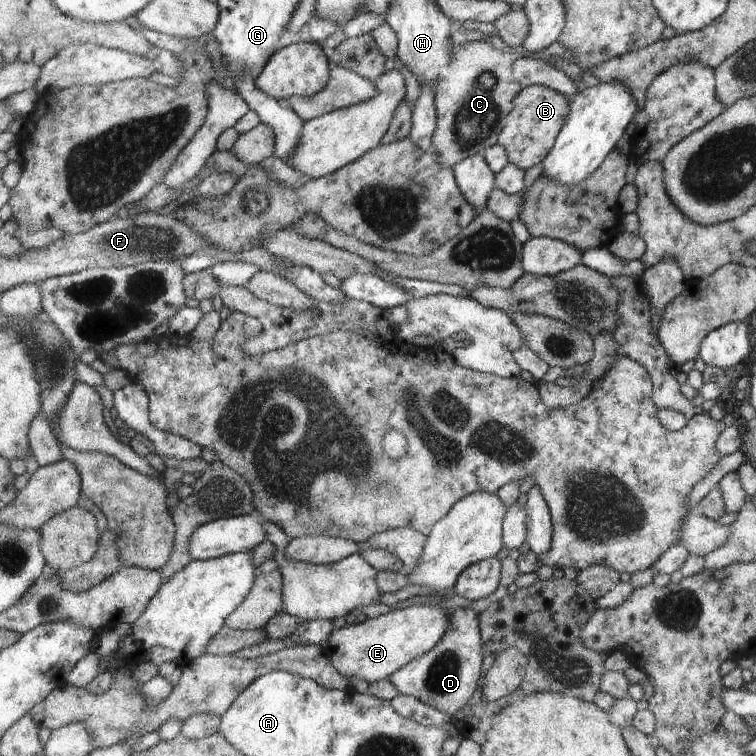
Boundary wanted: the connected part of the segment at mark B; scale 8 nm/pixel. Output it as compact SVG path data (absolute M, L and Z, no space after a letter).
M544 85L523 88L513 101L514 108L508 115L506 128L501 132L499 144L508 151L508 160L514 166L526 171L547 158L564 123L567 122L570 101L555 89Z

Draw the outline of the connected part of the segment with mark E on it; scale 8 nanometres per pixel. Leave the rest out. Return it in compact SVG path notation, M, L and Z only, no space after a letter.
M416 604L368 619L364 623L341 625L323 647L344 677L356 676L375 684L434 650L446 638L450 626L452 620L446 607Z

